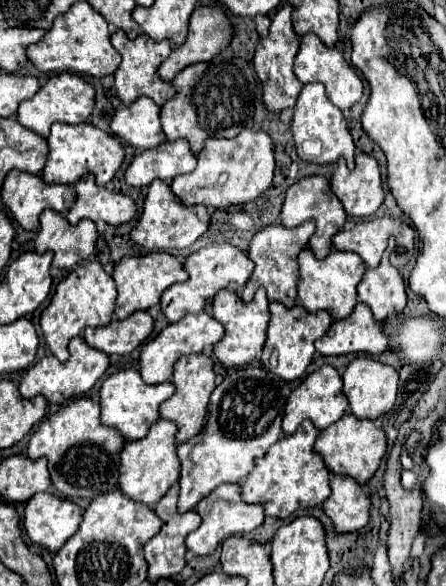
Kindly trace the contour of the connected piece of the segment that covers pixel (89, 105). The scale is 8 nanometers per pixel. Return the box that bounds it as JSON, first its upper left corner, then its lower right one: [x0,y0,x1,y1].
[17,72,95,138]

